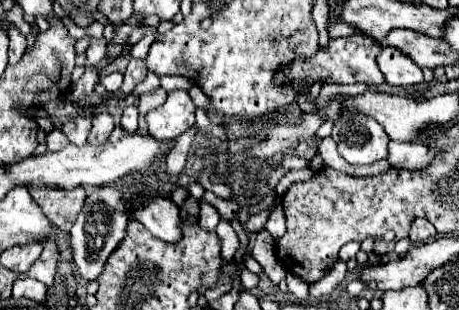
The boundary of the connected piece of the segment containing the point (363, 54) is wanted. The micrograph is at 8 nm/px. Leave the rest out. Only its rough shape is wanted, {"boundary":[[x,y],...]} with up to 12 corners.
{"boundary":[[365,34],[329,40],[275,74],[297,94],[313,84],[385,78],[381,44]]}

